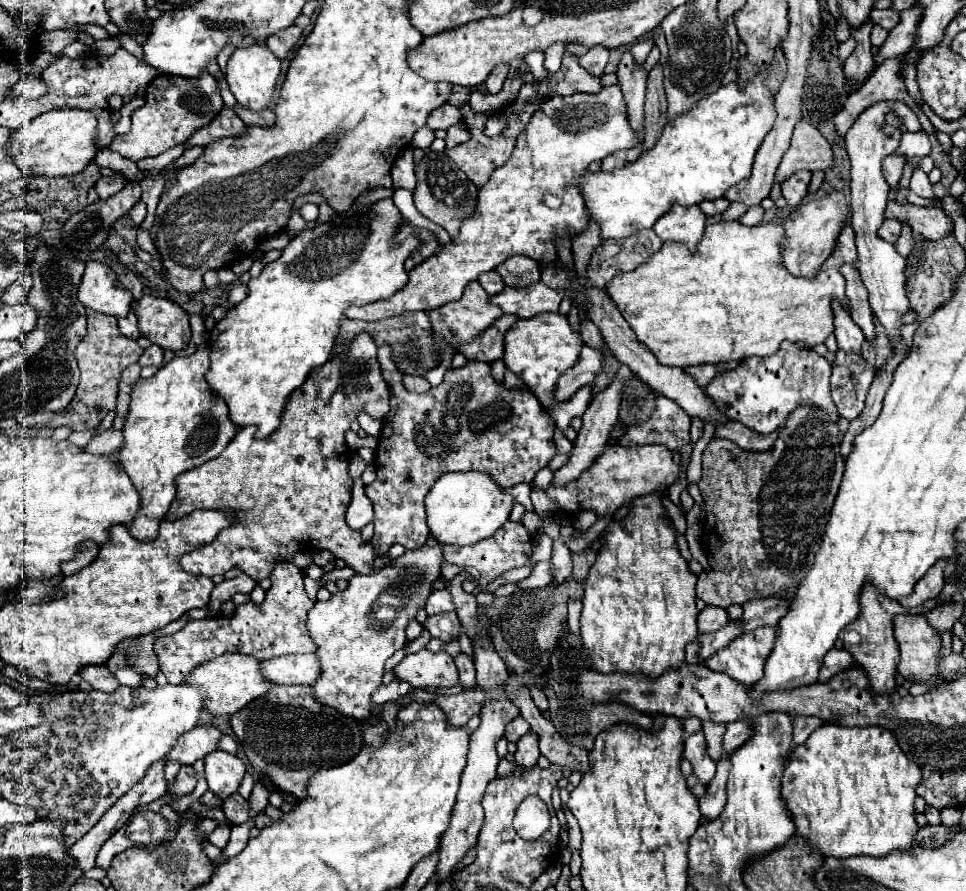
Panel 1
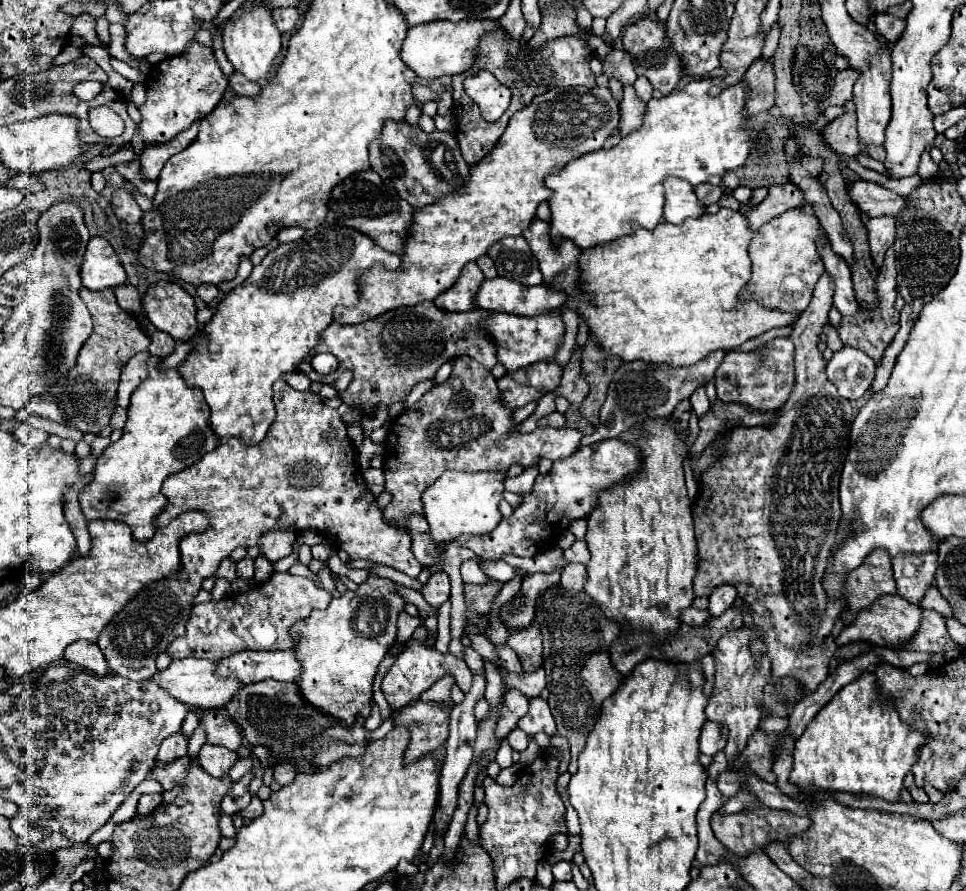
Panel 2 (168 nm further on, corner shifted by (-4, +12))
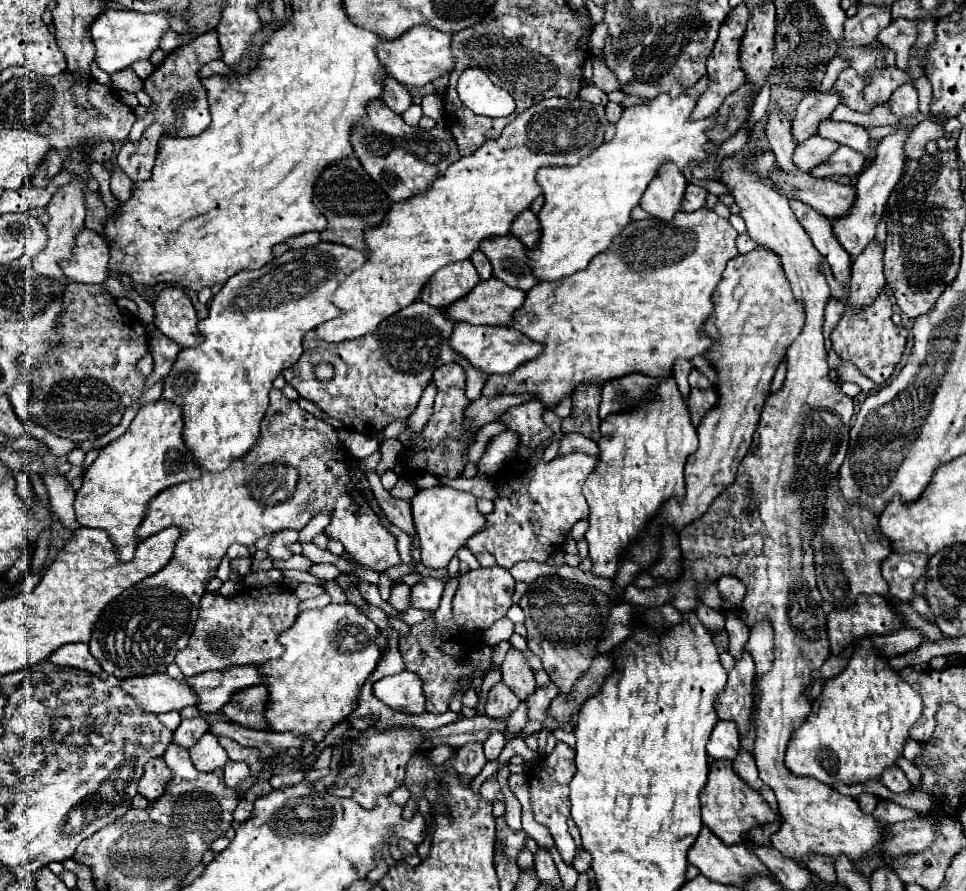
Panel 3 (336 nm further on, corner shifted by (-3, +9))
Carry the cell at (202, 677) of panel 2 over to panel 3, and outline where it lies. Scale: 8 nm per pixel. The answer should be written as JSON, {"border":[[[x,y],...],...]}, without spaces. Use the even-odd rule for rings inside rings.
{"border":[[[150,674],[122,680],[120,688],[132,694],[140,708],[160,714],[196,706],[196,694],[188,690],[186,680],[174,680],[168,674]]]}

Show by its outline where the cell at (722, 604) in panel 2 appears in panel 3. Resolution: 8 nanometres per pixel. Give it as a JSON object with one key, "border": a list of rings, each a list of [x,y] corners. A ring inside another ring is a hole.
{"border":[[[722,576],[718,582],[718,592],[720,592],[720,598],[722,598],[722,604],[724,608],[736,608],[740,606],[744,594],[746,594],[746,588],[742,586],[742,582],[734,576]]]}

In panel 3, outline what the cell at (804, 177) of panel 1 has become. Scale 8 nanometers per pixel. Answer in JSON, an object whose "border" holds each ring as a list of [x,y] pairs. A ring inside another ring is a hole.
{"border":[[[840,146],[824,164],[812,168],[812,176],[814,178],[830,178],[830,176],[856,176],[866,158],[862,158],[864,154],[852,150],[852,148],[846,148],[846,146]]]}

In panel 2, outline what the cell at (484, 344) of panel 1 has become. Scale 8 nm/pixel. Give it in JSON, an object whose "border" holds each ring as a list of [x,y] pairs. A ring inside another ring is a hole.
{"border":[[[425,301],[425,303],[417,303],[413,307],[399,307],[399,309],[387,311],[385,315],[379,315],[377,319],[369,319],[365,323],[359,323],[357,327],[341,327],[339,323],[333,321],[327,327],[327,331],[321,333],[319,343],[313,347],[313,353],[319,353],[319,351],[333,353],[339,359],[339,369],[333,375],[317,375],[315,371],[311,371],[311,353],[309,353],[297,365],[297,371],[305,373],[311,379],[311,383],[323,383],[323,385],[333,385],[343,371],[351,371],[353,373],[353,379],[351,379],[351,383],[349,383],[349,387],[345,391],[339,391],[339,397],[343,399],[343,403],[347,403],[349,407],[357,409],[363,417],[375,417],[379,405],[383,405],[385,409],[389,409],[393,403],[403,401],[417,383],[427,381],[427,379],[433,379],[435,373],[437,373],[437,369],[443,363],[451,361],[453,357],[469,355],[475,361],[479,361],[485,369],[493,369],[493,365],[497,363],[493,341],[485,333],[479,333],[475,329],[477,323],[481,319],[487,319],[489,315],[491,315],[489,311],[481,311],[481,309],[453,315],[449,311],[437,309],[433,305],[433,301]]]}

